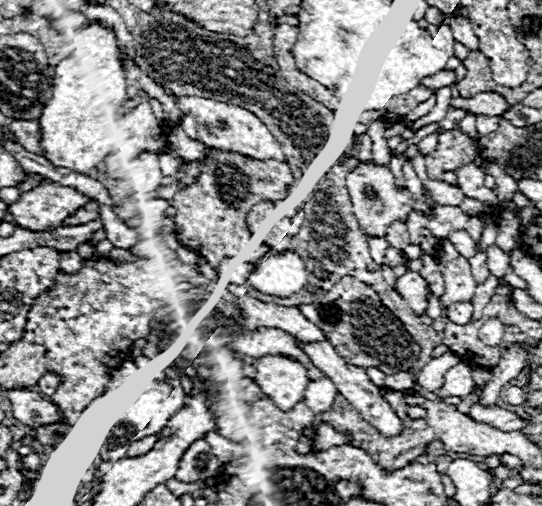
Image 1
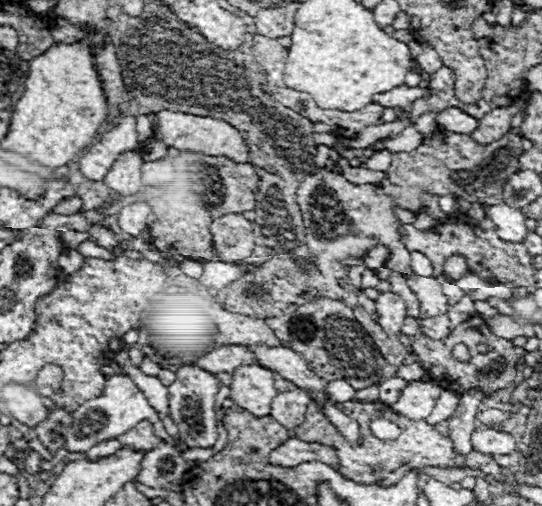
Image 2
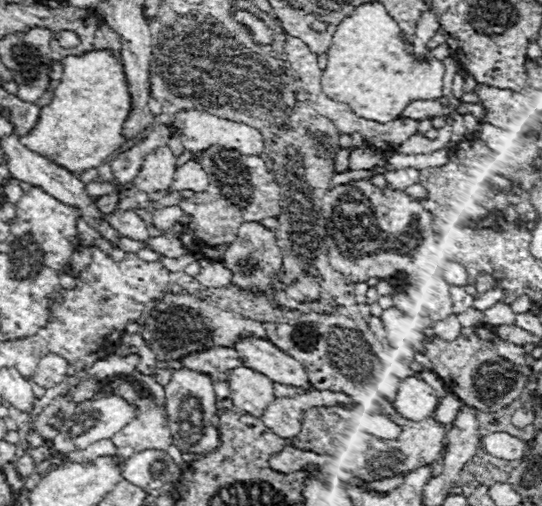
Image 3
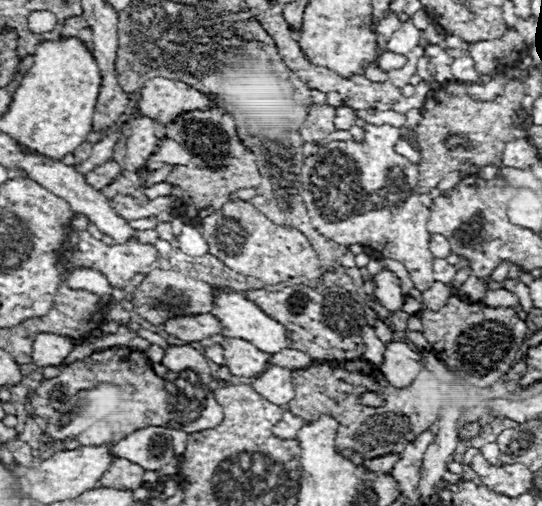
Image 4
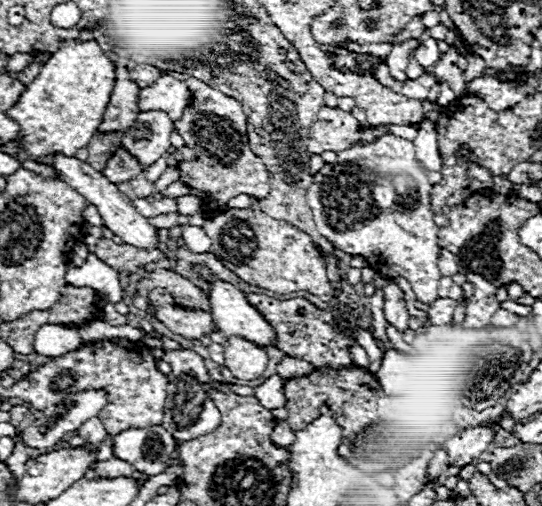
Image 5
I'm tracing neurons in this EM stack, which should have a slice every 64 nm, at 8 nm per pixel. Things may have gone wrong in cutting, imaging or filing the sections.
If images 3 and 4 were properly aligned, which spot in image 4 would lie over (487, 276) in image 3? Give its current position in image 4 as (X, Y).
(467, 242)

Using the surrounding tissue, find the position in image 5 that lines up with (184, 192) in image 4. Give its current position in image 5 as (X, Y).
(195, 193)

